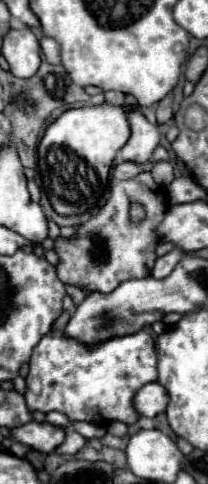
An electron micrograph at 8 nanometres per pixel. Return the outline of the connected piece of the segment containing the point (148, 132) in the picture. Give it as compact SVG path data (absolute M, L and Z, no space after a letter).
M134 110L128 112L132 136L130 140L122 146L118 152L118 162L136 162L136 164L146 164L152 158L154 148L160 142L160 132L158 126L150 124L142 112Z

